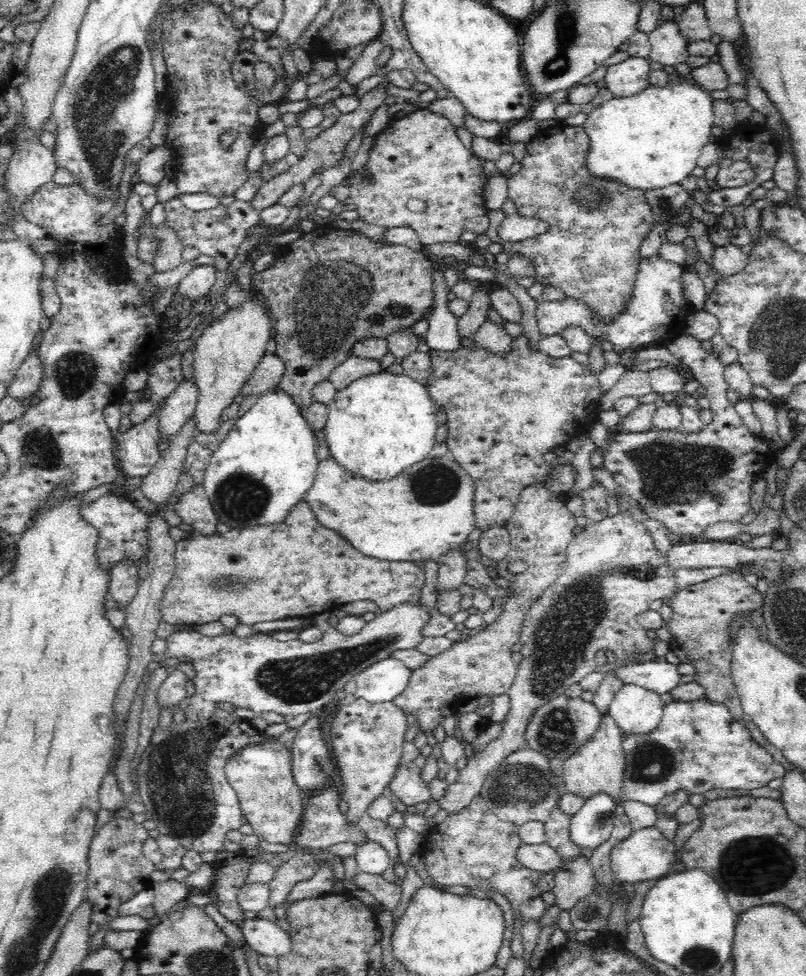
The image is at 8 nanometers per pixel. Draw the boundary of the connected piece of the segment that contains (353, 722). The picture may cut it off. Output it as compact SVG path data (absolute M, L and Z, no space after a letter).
M355 698L354 702L338 708L333 715L330 744L344 782L344 792L340 795L348 803L346 823L356 825L367 814L368 806L388 792L395 770L400 766L407 716L394 701L373 703L363 698Z

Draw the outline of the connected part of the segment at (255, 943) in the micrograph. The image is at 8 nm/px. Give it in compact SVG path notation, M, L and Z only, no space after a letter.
M244 919L240 924L246 942L259 955L276 956L287 953L291 948L288 933L268 919Z

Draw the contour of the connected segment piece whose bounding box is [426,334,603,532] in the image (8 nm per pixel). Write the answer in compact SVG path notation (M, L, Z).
M524 334L516 336L504 355L482 348L459 346L453 351L430 350L431 379L427 390L438 408L444 410L447 431L446 446L454 459L469 474L475 484L474 520L482 532L507 525L515 512L524 488L543 482L549 463L544 454L554 447L564 446L573 438L588 433L599 422L600 391L598 377L572 357L552 358L532 350Z

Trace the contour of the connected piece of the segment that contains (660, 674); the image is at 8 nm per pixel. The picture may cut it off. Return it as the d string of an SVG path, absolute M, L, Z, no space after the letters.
M629 662L615 670L611 670L614 675L618 675L624 684L637 684L642 688L647 688L656 694L664 694L674 690L680 684L680 673L678 664L668 662Z

